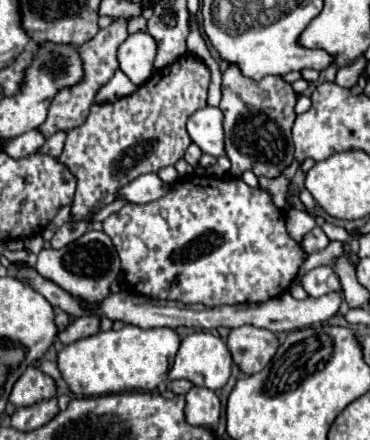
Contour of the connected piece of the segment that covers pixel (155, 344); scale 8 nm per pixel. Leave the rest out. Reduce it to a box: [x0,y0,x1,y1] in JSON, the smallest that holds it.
[56,325,180,397]

